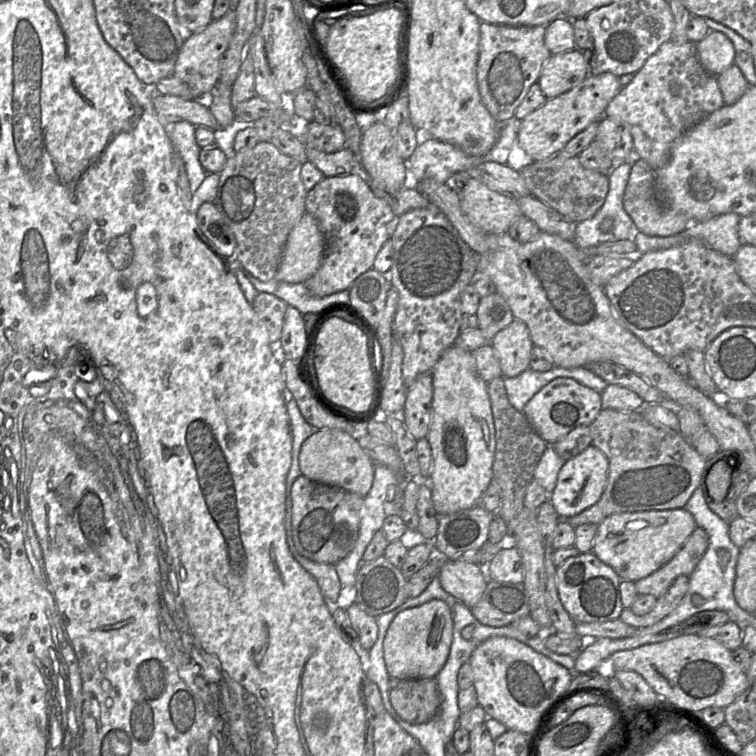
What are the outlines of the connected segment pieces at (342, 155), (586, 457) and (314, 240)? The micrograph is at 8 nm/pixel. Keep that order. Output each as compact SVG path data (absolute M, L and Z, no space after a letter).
M306 147L307 160L313 163L324 176L347 176L354 173L358 158L347 148L337 152L325 153Z
M592 444L577 456L567 460L558 473L557 483L549 501L558 516L567 519L593 506L601 498L608 482L608 460Z
M305 212L288 235L274 279L290 284L306 282L321 266L325 249L317 219Z

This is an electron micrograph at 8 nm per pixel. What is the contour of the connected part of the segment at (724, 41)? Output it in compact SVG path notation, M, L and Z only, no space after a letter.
M710 30L695 45L697 56L702 66L716 76L734 63L734 45L725 34L719 31Z

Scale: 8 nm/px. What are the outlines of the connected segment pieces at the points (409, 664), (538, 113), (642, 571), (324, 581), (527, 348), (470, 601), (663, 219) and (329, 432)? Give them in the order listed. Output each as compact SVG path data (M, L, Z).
M430 600L399 613L390 624L383 642L384 661L391 678L435 678L449 656L453 638L451 607L442 600Z
M611 73L589 75L571 90L547 100L519 123L517 144L534 160L546 160L558 152L593 122L599 122L610 101L620 92L619 77Z
M685 508L616 513L605 518L598 525L592 552L600 561L610 566L621 580L636 582L670 561L683 547L696 527L693 515Z
M293 551L291 554L299 565L315 579L326 604L336 603L342 585L335 565L316 563L302 557L297 551Z
M514 319L494 335L490 344L498 357L503 377L516 377L530 367L534 344L523 321Z
M451 559L443 562L437 577L442 588L468 608L480 601L490 580L484 567Z
M642 158L632 166L624 192L623 206L639 232L648 236L673 236L687 229L692 223L687 215L671 207L656 182L655 169Z
M315 429L304 441L299 454L299 467L303 476L316 483L338 487L362 497L371 489L374 466L358 440L337 429Z

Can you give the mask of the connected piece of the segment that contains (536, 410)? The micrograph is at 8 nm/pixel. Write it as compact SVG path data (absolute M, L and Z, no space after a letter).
M569 377L556 378L525 405L523 413L548 445L554 445L578 426L590 426L602 410L601 394Z

